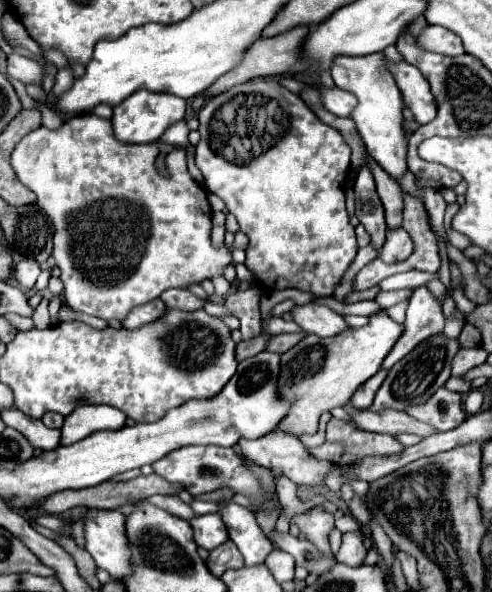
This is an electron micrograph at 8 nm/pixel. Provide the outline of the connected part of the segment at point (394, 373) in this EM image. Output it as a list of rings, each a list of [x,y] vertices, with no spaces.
[[[443,333],[425,339],[425,343],[419,343],[409,355],[405,355],[401,361],[397,361],[389,369],[383,385],[379,387],[379,391],[375,395],[373,411],[385,411],[385,409],[407,411],[409,407],[429,401],[431,395],[435,395],[435,391],[439,387],[443,387],[445,381],[451,377],[451,363],[459,349],[461,349],[459,341],[449,339]]]

